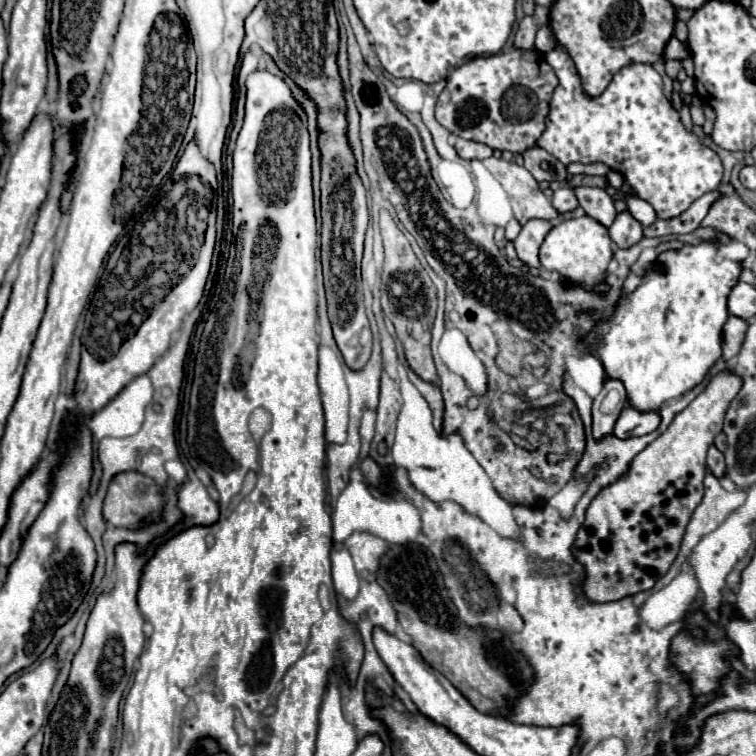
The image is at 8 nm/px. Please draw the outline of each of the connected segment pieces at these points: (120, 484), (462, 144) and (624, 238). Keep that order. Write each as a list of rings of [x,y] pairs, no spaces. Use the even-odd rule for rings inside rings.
[[[127,471],[113,477],[107,497],[105,497],[103,517],[113,527],[137,529],[141,523],[157,523],[163,515],[163,507],[165,507],[165,497],[159,495],[159,485],[143,473]]]
[[[457,137],[455,149],[457,149],[459,157],[463,157],[463,159],[487,159],[487,157],[493,155],[491,147],[487,147],[483,143],[477,143],[477,141],[461,139],[461,137]]]
[[[625,209],[623,213],[617,215],[613,225],[609,227],[609,235],[617,247],[627,249],[627,247],[635,245],[637,241],[641,241],[643,225]]]

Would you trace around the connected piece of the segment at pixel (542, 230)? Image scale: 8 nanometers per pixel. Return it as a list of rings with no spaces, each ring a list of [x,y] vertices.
[[[529,219],[521,233],[515,239],[515,249],[521,261],[525,261],[529,267],[541,267],[539,263],[539,247],[545,239],[545,235],[553,229],[553,223],[547,219]]]

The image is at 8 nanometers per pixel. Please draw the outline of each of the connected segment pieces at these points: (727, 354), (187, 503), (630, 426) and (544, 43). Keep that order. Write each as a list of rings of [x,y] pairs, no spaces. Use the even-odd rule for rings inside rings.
[[[733,315],[729,317],[729,321],[723,327],[723,361],[729,361],[739,353],[747,327],[747,321]]]
[[[189,469],[189,481],[181,485],[179,493],[179,507],[183,511],[183,521],[177,529],[185,527],[207,527],[217,523],[219,519],[219,503],[211,499],[207,487],[197,479],[193,469]]]
[[[625,407],[621,411],[621,417],[617,419],[615,425],[615,435],[625,439],[625,437],[639,437],[655,431],[661,423],[659,411],[639,411],[635,407]]]
[[[543,25],[537,31],[537,37],[535,37],[535,49],[541,51],[541,53],[549,53],[555,45],[557,45],[557,39],[555,39],[551,27],[549,25]]]

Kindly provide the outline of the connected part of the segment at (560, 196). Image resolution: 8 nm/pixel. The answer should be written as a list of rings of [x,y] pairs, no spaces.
[[[569,187],[557,189],[557,191],[553,193],[553,207],[555,207],[559,213],[575,211],[575,209],[577,209],[577,197],[575,197],[575,193],[573,193]]]

